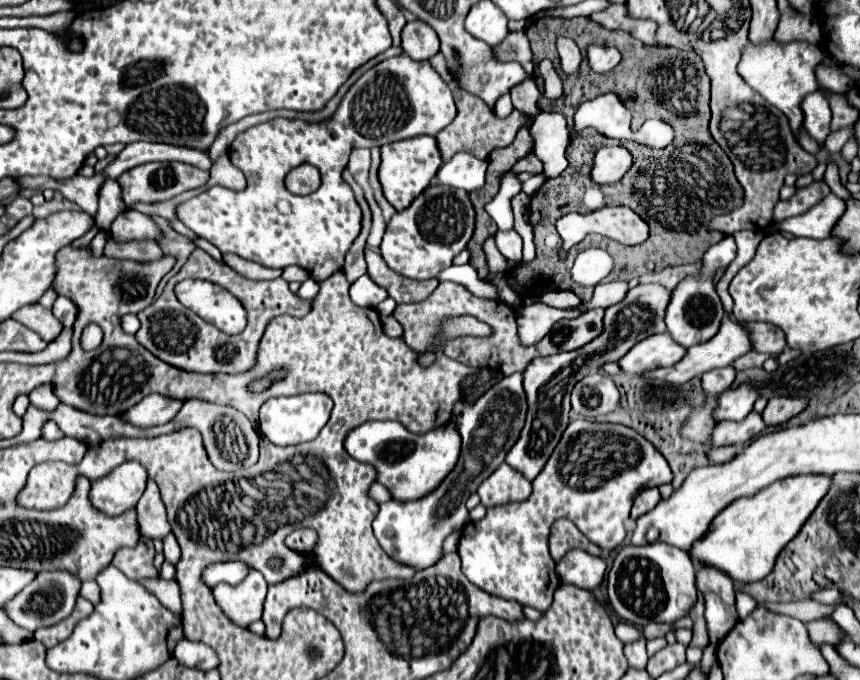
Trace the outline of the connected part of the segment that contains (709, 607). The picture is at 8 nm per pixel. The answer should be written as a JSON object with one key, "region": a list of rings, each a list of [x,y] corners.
{"region":[[[699,564],[697,568],[697,588],[705,596],[705,618],[709,640],[713,646],[727,636],[727,632],[737,624],[735,610],[735,582],[721,570]]]}

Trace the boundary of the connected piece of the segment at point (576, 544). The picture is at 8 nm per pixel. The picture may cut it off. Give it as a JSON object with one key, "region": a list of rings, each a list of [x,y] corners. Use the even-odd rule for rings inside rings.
{"region":[[[559,519],[555,521],[551,527],[549,535],[549,552],[553,556],[553,560],[561,560],[565,556],[567,550],[571,548],[581,548],[589,554],[601,556],[603,550],[599,546],[595,546],[593,542],[589,542],[577,528],[575,524],[567,519]]]}

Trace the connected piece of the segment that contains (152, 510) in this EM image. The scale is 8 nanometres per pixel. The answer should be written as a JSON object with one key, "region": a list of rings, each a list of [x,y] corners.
{"region":[[[153,480],[147,482],[147,488],[137,504],[137,512],[139,512],[139,526],[143,536],[155,540],[155,538],[165,538],[171,532],[159,488]]]}

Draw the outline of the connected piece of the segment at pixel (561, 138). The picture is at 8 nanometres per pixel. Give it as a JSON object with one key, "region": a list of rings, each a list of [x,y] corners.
{"region":[[[559,112],[537,114],[531,126],[531,136],[535,140],[533,152],[541,158],[547,178],[559,176],[567,168],[565,150],[571,142],[571,128],[567,126],[565,116]]]}

